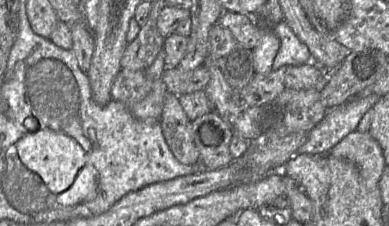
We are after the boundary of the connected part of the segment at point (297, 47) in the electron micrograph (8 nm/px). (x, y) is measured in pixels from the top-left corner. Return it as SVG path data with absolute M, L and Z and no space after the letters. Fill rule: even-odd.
M284 20L271 29L280 40L279 50L273 61L273 70L281 66L304 65L311 62L312 56L308 47L300 41Z

